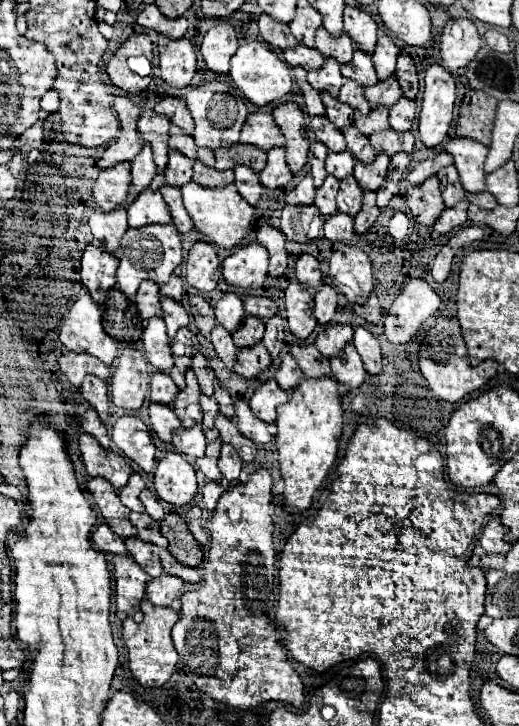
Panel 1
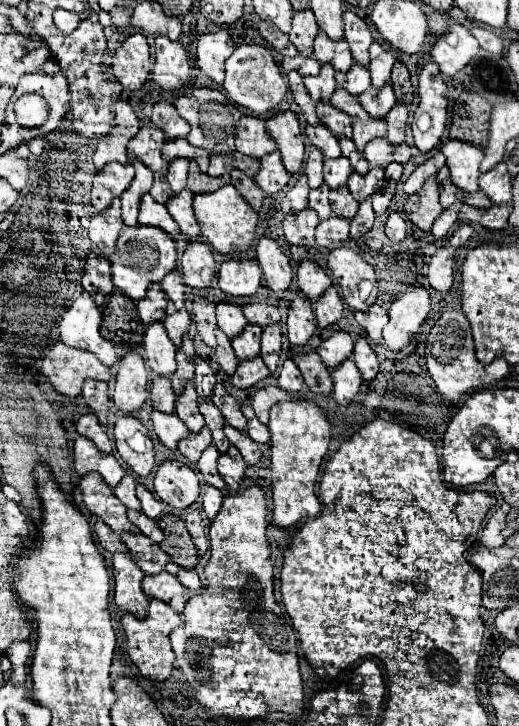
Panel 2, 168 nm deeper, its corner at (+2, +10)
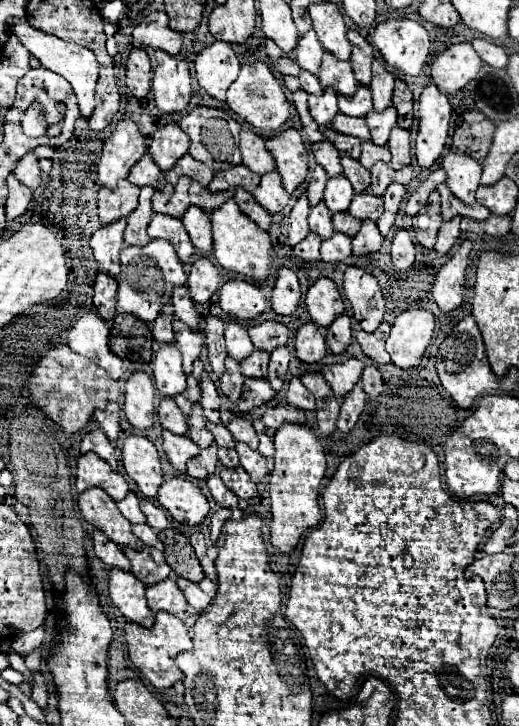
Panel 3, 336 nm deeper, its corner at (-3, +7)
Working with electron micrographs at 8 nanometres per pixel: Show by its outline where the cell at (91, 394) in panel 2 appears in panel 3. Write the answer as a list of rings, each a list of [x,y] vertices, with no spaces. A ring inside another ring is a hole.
[[[107,403],[105,409],[95,409],[93,417],[95,421],[99,423],[99,427],[105,431],[105,435],[111,439],[111,441],[117,441],[119,439],[119,415],[121,415],[121,407],[119,403]]]

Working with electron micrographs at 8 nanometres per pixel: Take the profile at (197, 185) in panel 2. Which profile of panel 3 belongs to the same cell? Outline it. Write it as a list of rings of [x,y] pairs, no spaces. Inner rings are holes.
[[[191,181],[189,197],[191,197],[191,203],[193,203],[193,205],[199,205],[203,211],[211,213],[213,209],[217,209],[219,205],[223,205],[227,199],[233,197],[233,189],[213,193],[213,191],[205,189],[203,185],[199,185],[199,181]]]

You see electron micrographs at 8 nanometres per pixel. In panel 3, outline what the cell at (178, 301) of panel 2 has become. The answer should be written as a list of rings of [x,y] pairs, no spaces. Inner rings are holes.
[[[185,285],[173,289],[171,303],[173,303],[173,307],[175,307],[175,315],[177,315],[185,325],[191,325],[191,329],[197,329],[197,327],[199,327],[199,315],[197,315],[197,311],[195,311],[193,299],[189,297],[189,291],[187,291]]]

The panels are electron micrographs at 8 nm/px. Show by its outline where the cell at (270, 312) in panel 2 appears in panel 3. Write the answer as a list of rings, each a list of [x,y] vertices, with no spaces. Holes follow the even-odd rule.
[[[263,321],[255,323],[249,327],[249,337],[257,349],[271,351],[279,345],[287,345],[289,341],[289,331],[283,323],[277,321]]]

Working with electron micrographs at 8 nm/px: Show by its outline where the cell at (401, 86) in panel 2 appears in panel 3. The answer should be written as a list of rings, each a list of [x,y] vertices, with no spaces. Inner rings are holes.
[[[397,79],[395,81],[395,93],[393,93],[393,105],[397,107],[399,113],[399,127],[409,129],[413,123],[413,95],[409,91],[409,87],[405,85],[405,81]]]

